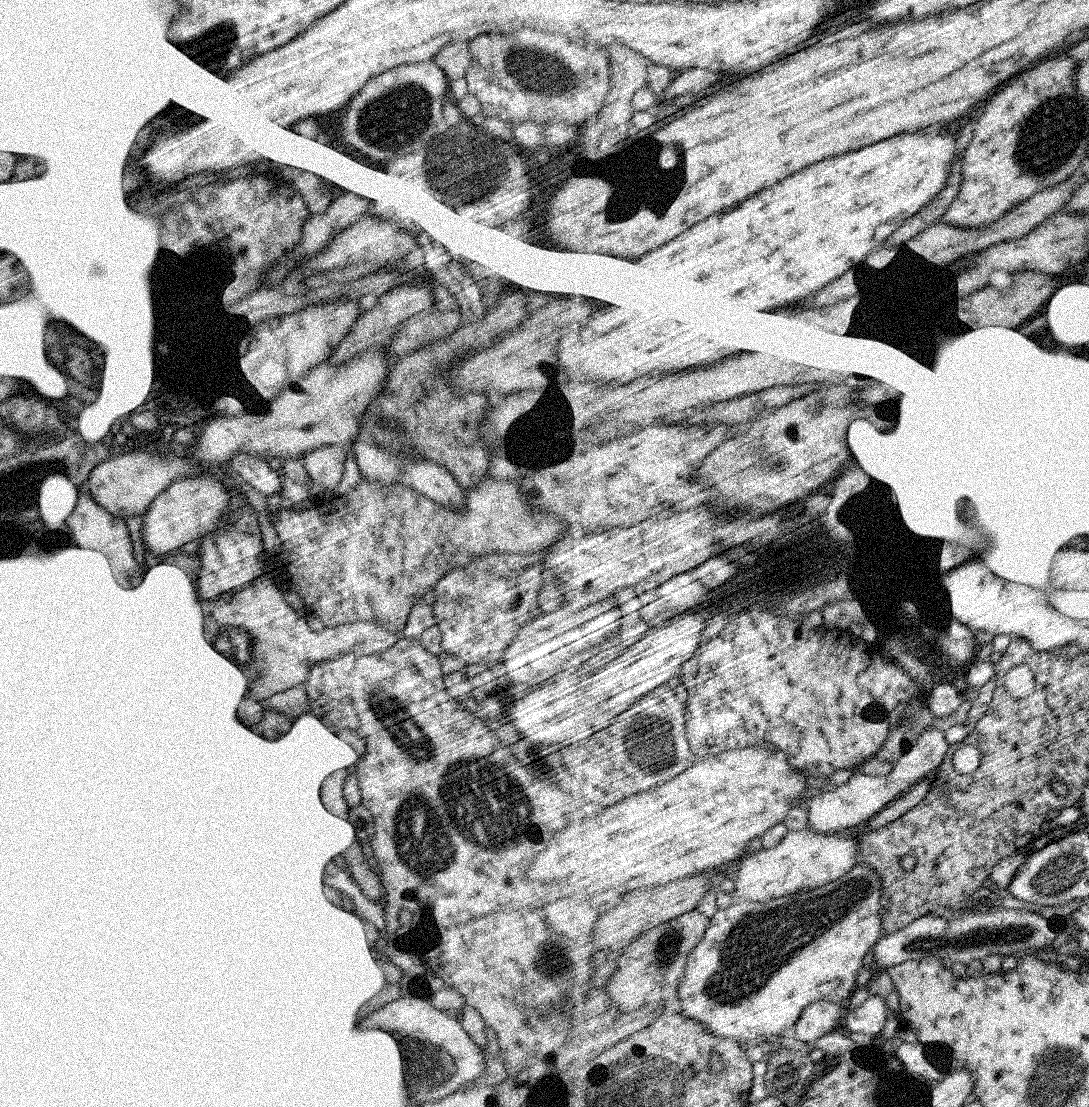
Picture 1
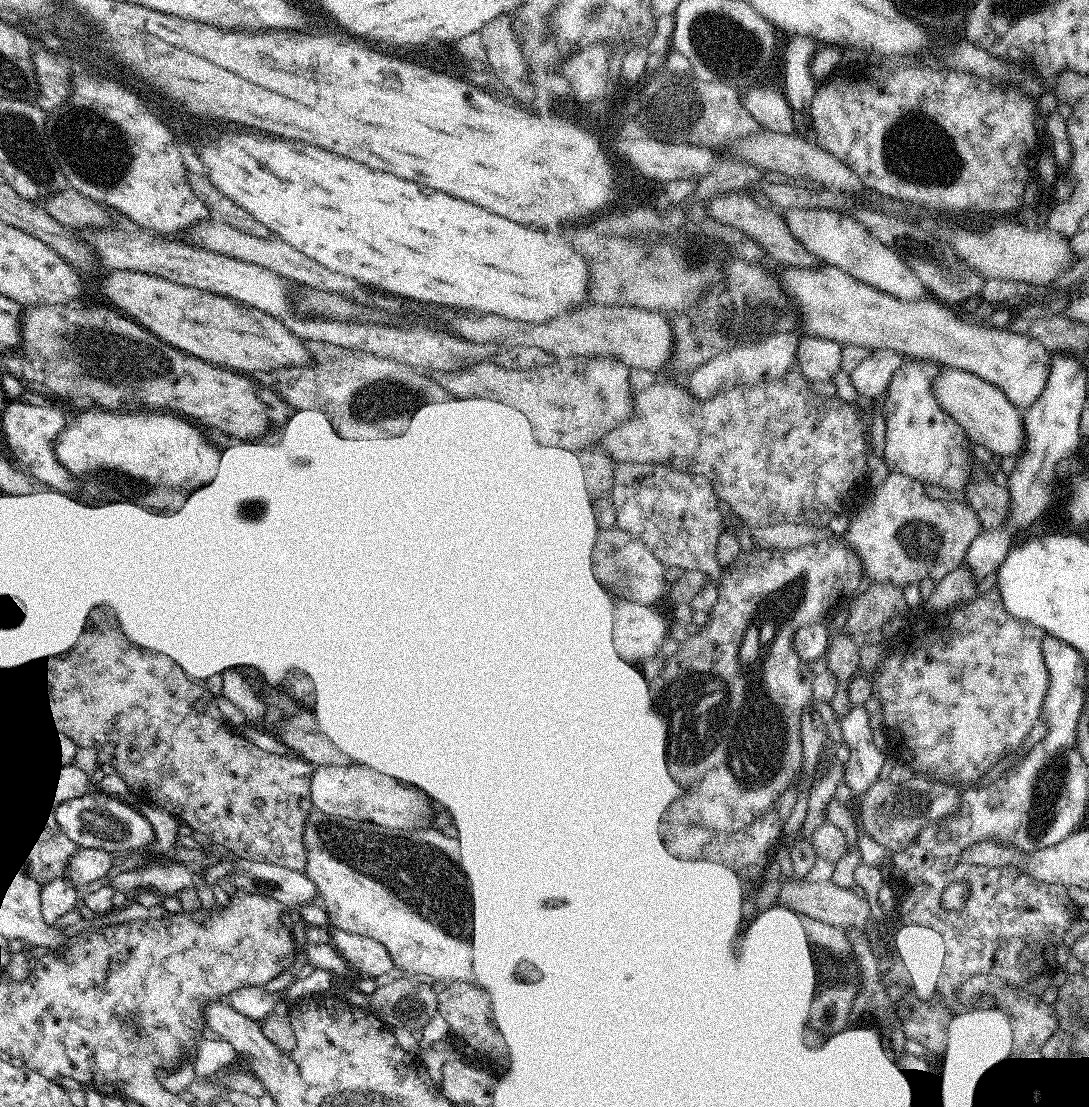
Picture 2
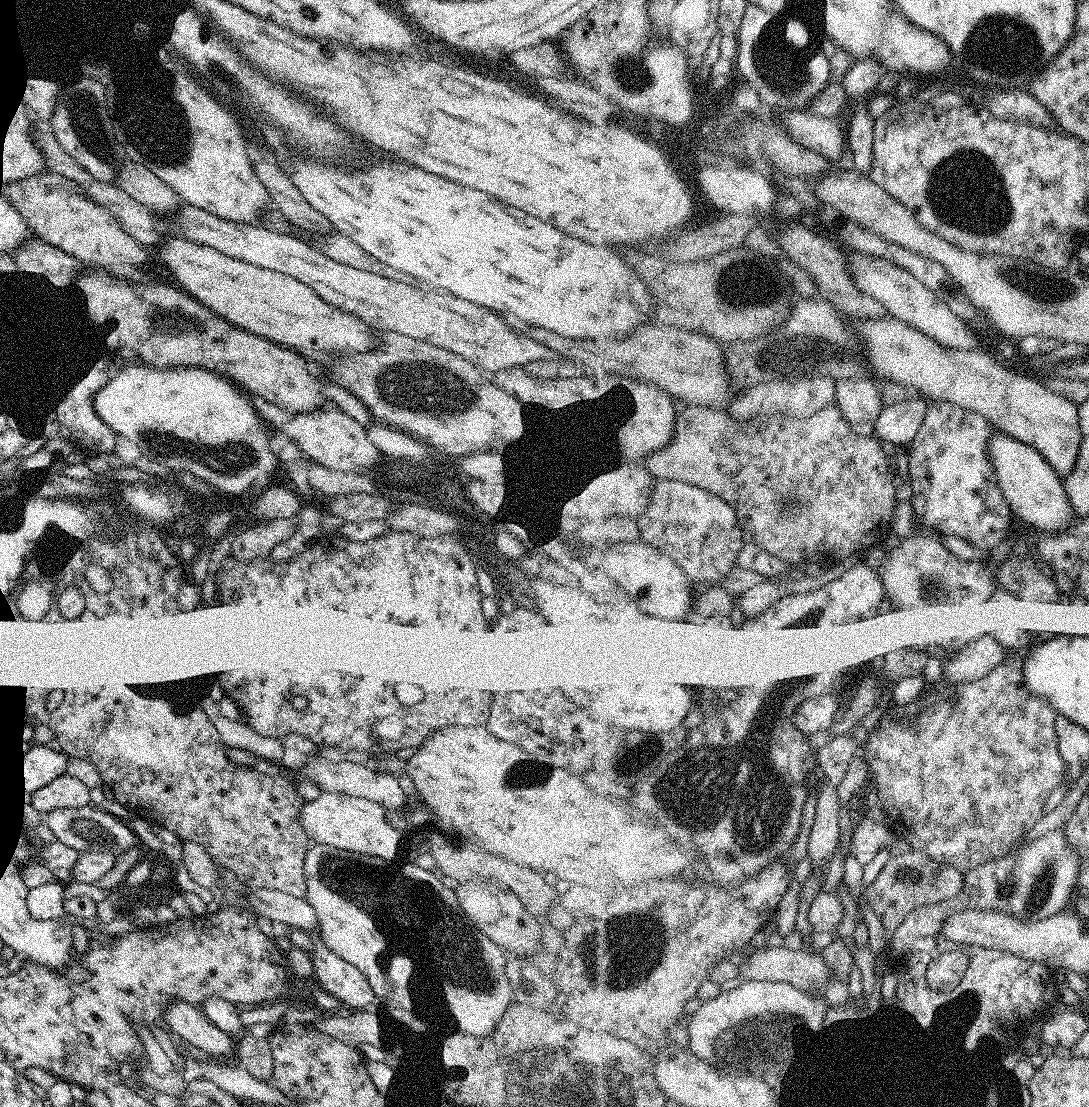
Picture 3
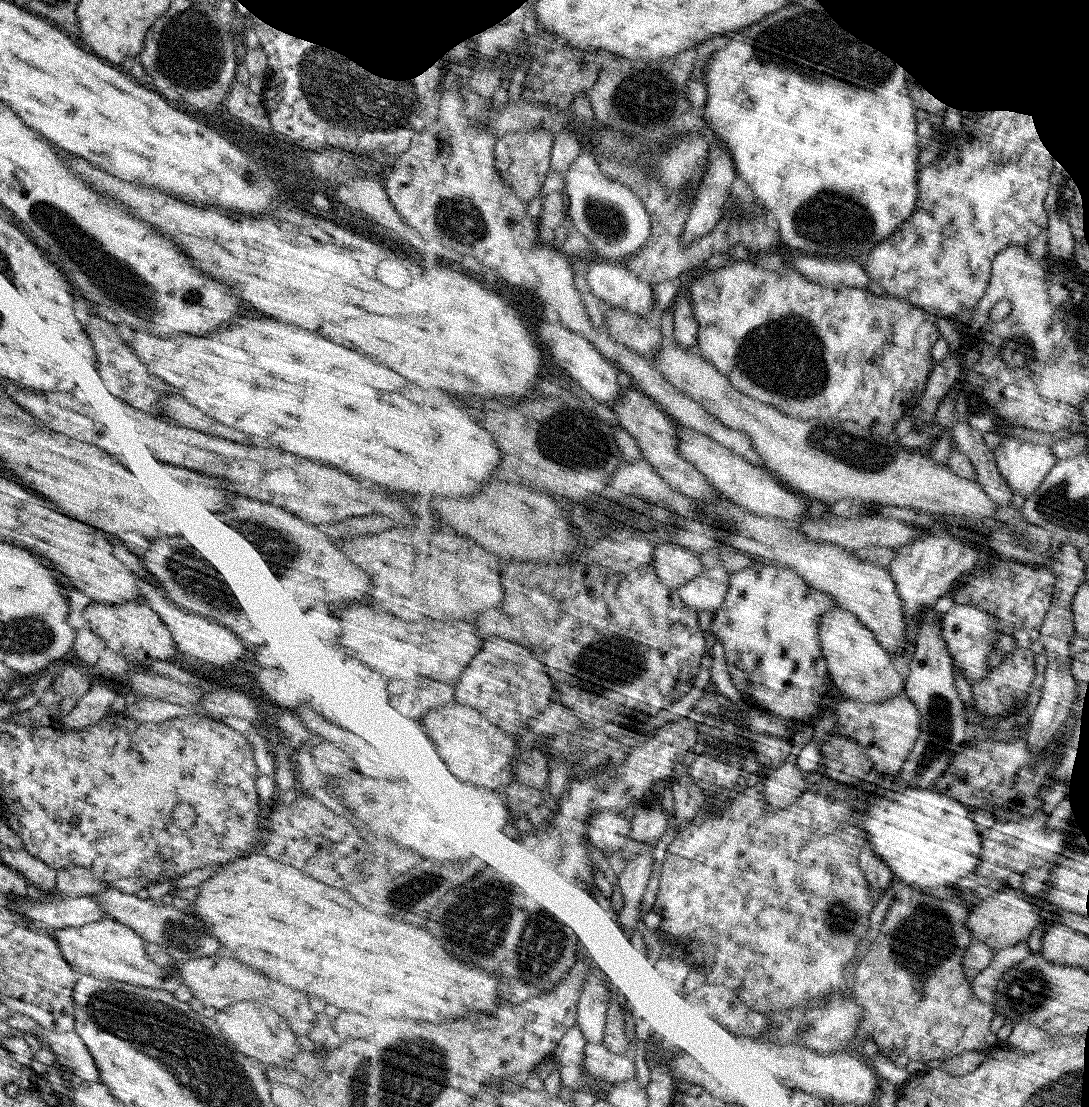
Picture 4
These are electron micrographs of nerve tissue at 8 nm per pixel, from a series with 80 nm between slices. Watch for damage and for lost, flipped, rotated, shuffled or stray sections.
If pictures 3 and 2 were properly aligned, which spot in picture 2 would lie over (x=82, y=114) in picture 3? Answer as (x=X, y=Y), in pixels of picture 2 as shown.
(x=26, y=153)

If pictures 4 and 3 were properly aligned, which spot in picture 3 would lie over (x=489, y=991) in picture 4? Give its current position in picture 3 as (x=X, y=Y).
(x=714, y=858)

